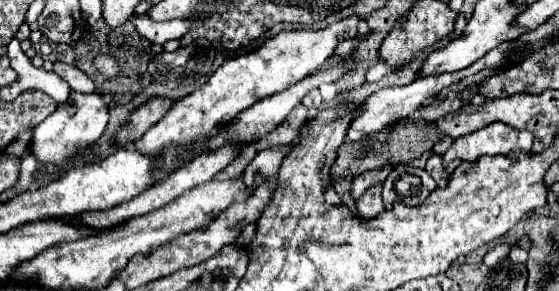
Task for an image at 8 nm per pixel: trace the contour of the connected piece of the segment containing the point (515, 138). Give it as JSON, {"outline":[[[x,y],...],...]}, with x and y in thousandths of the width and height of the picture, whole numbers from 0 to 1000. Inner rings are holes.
{"outline":[[[878,423],[857,450],[846,450],[843,464],[828,464],[828,478],[818,478],[792,533],[792,560],[803,560],[810,546],[850,553],[860,533],[893,533],[921,512],[946,519],[950,498],[950,450],[928,450],[903,423]]]}

